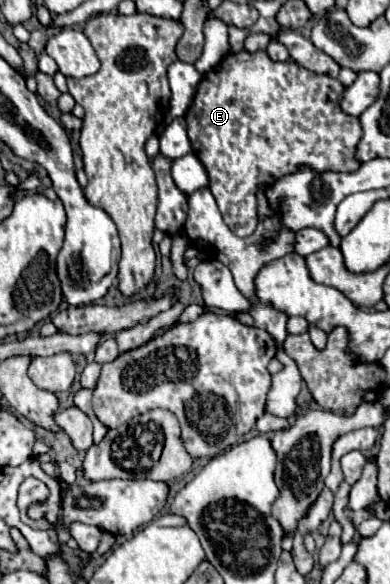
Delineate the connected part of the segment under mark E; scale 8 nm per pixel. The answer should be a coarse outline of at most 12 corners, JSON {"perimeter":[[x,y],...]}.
{"perimeter":[[238,51],[186,113],[224,223],[260,183],[356,171],[344,85]]}

